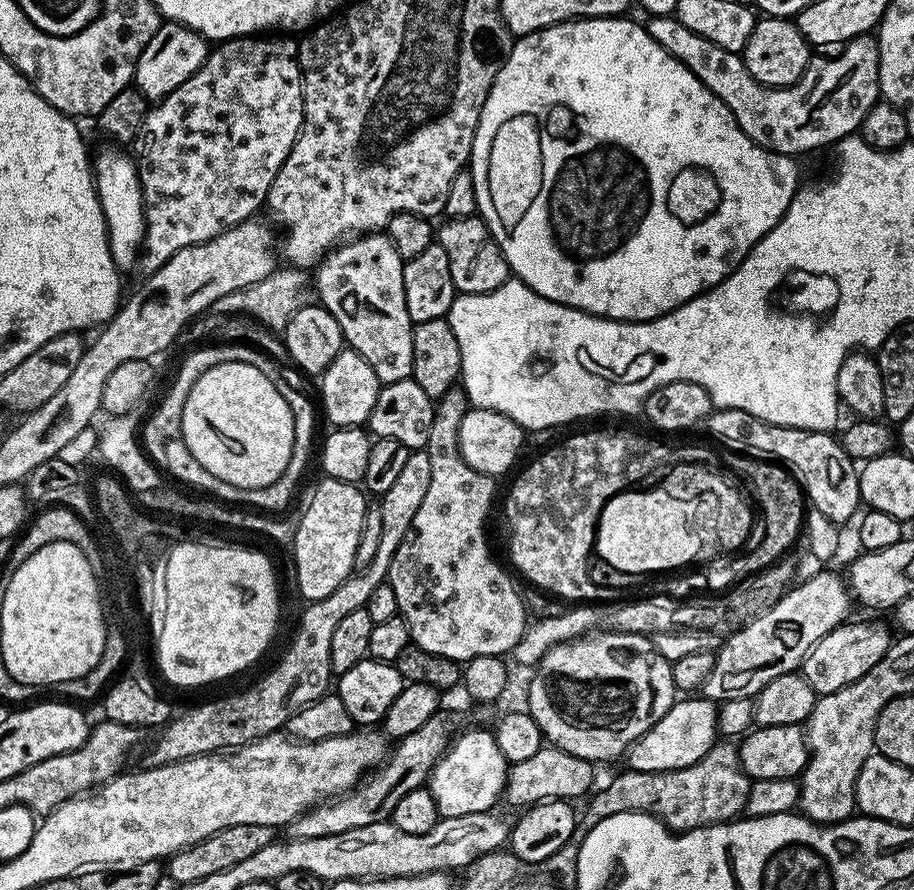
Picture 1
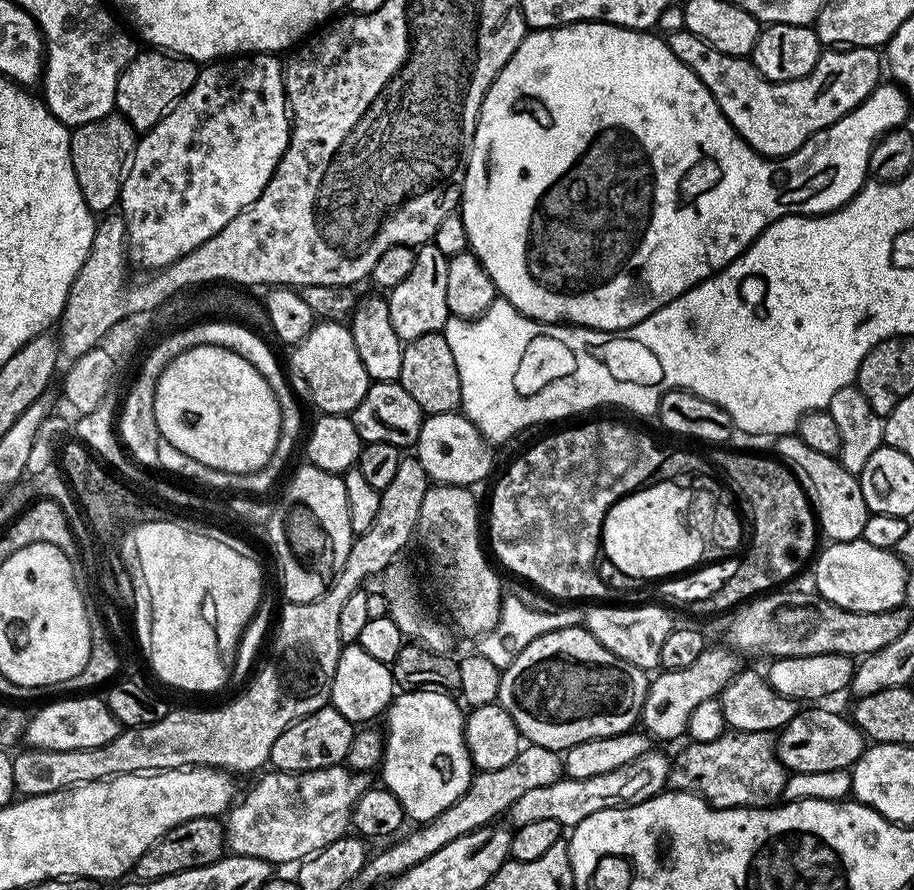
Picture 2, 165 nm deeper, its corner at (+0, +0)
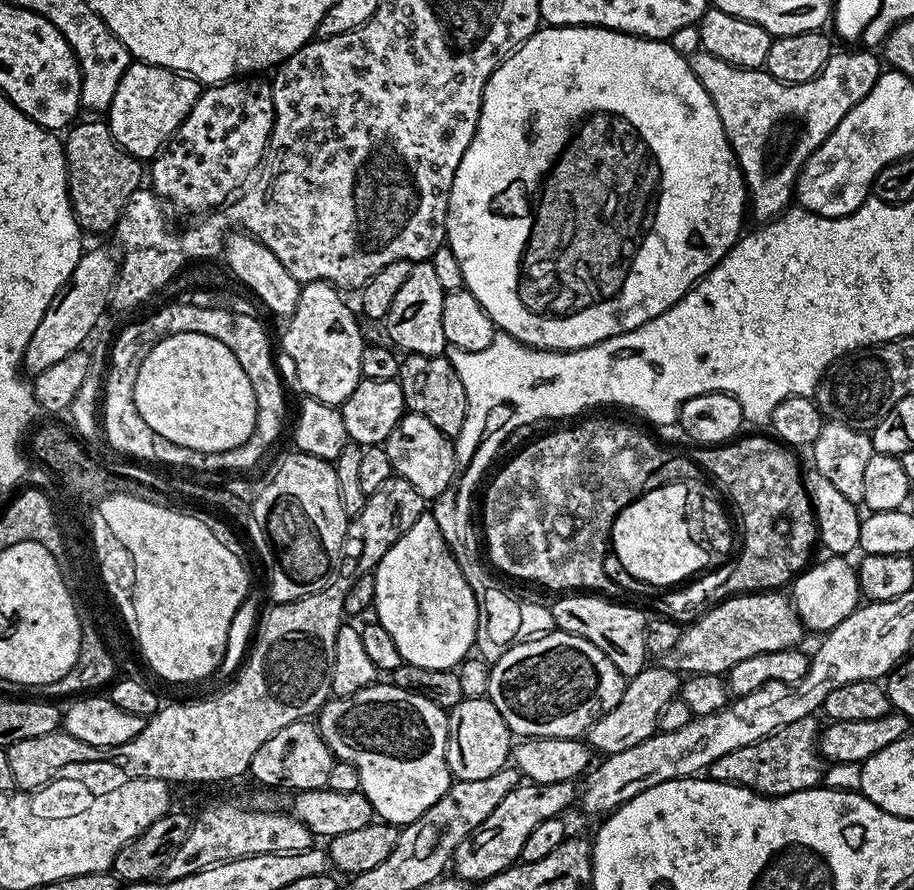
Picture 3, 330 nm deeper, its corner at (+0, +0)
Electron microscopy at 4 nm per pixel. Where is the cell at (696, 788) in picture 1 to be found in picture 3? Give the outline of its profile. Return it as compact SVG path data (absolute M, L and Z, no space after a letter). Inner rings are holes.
M815 715L798 718L798 722L782 726L764 740L742 746L742 750L730 750L730 754L722 754L722 758L712 764L711 779L751 788L762 796L770 797L789 796L817 787L822 780L822 757L818 751L822 724L816 719Z

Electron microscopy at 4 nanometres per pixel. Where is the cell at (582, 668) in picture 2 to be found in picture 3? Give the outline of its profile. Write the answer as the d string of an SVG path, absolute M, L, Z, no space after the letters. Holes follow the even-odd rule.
M551 630L545 632L543 635L533 636L530 640L524 640L512 648L508 648L506 652L502 654L502 658L491 665L488 673L488 690L486 696L487 699L494 702L494 706L498 706L498 714L502 714L506 726L517 737L531 738L533 736L549 736L550 738L580 738L587 733L595 720L602 718L602 714L614 710L614 706L618 706L618 702L624 693L625 683L626 678L618 670L618 666L614 666L614 662L610 662L610 658L606 658L606 654L602 654L602 650L598 650L598 646L594 646L594 642L590 642L586 638L578 638L569 632Z

